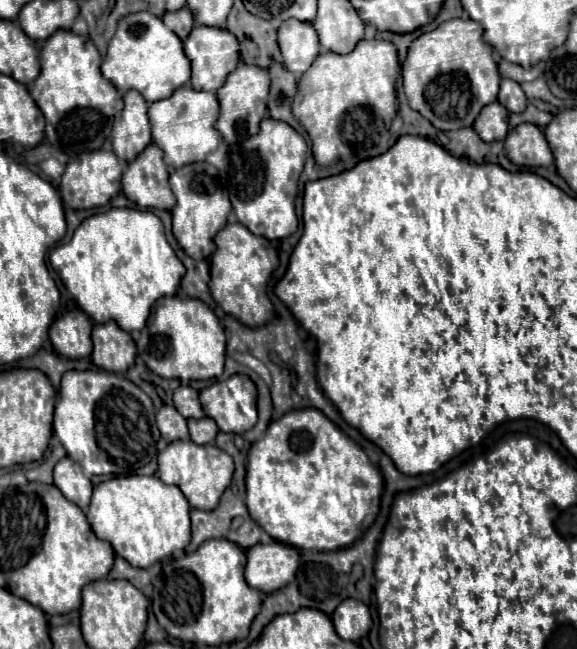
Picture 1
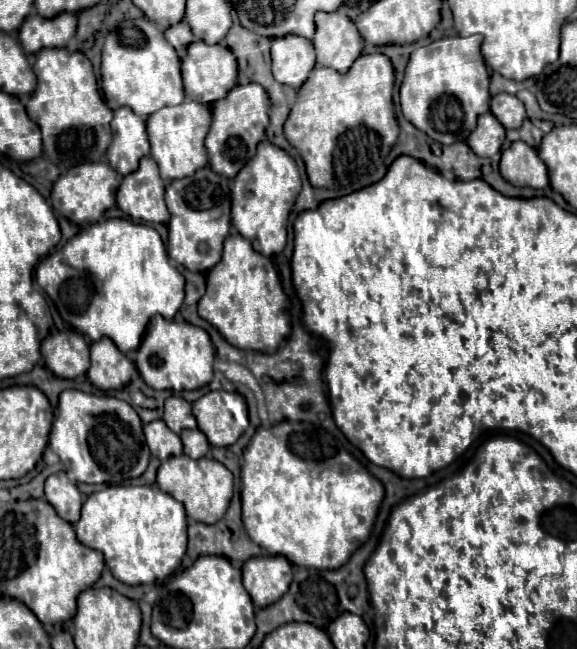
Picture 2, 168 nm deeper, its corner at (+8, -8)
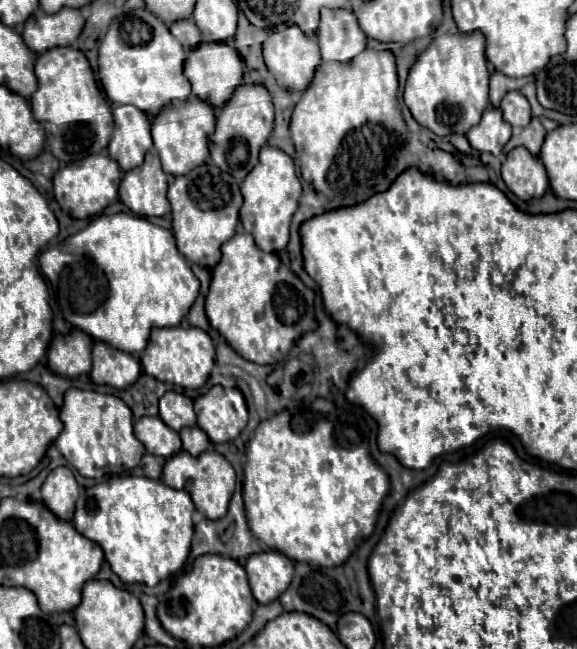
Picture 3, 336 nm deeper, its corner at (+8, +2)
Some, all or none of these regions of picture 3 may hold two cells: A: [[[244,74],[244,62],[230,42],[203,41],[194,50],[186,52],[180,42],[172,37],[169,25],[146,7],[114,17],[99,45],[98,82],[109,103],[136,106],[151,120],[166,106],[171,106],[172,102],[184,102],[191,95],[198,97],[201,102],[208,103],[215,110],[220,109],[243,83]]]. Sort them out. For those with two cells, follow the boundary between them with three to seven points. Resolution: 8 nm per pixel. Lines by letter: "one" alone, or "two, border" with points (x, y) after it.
A: two, border (187, 52), (182, 70), (189, 81), (191, 94)

